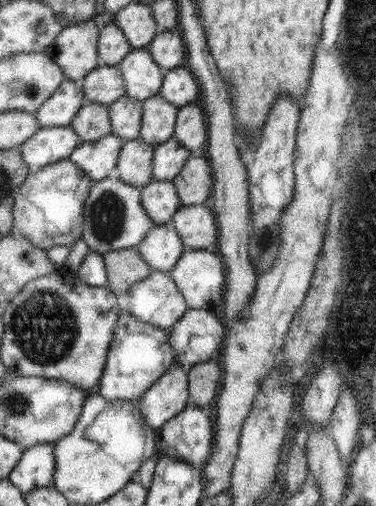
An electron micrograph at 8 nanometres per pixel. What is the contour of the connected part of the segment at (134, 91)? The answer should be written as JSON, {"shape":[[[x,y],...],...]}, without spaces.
{"shape":[[[147,48],[132,49],[116,66],[124,78],[126,96],[142,103],[159,94],[164,70],[152,60]]]}

